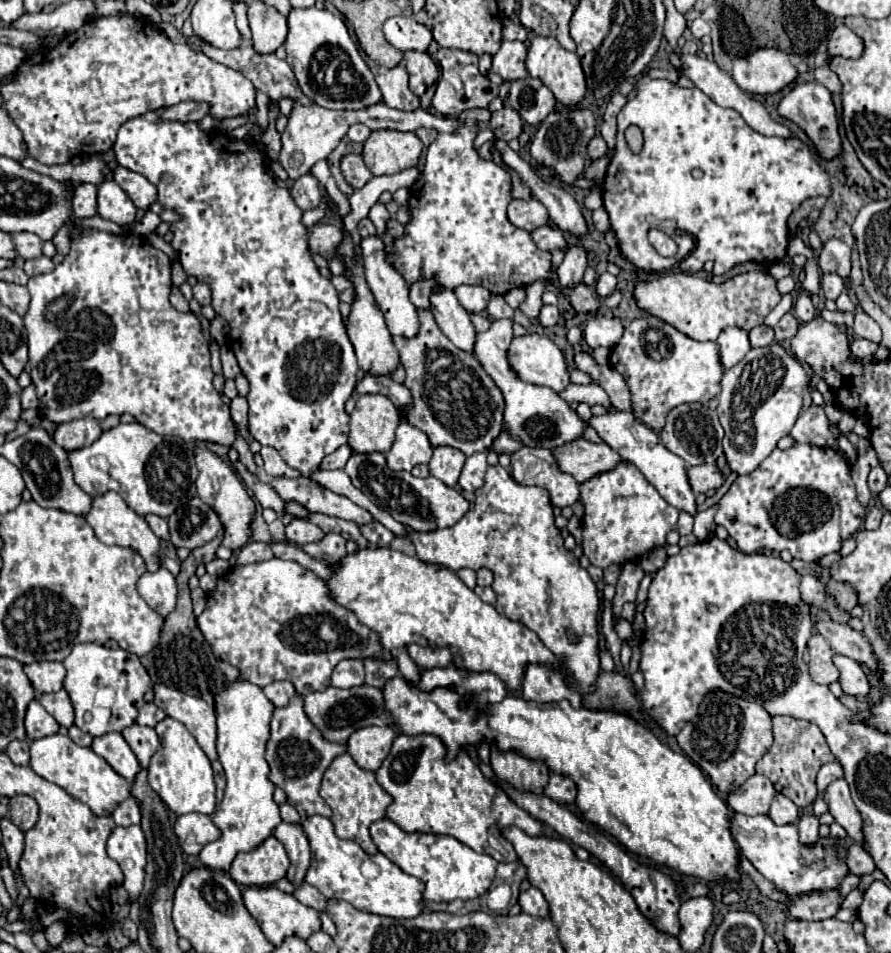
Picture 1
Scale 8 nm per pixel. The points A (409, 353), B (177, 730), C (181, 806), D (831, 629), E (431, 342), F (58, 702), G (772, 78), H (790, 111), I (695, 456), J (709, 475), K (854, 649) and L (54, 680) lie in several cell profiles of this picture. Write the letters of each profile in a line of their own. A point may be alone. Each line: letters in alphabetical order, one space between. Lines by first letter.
A E
B C
D K
F
G
H
I
J
L

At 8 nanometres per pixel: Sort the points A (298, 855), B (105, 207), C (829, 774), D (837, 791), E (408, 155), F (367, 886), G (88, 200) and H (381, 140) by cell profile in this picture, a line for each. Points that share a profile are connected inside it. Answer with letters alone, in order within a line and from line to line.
A
B
C
D
E H
F
G

